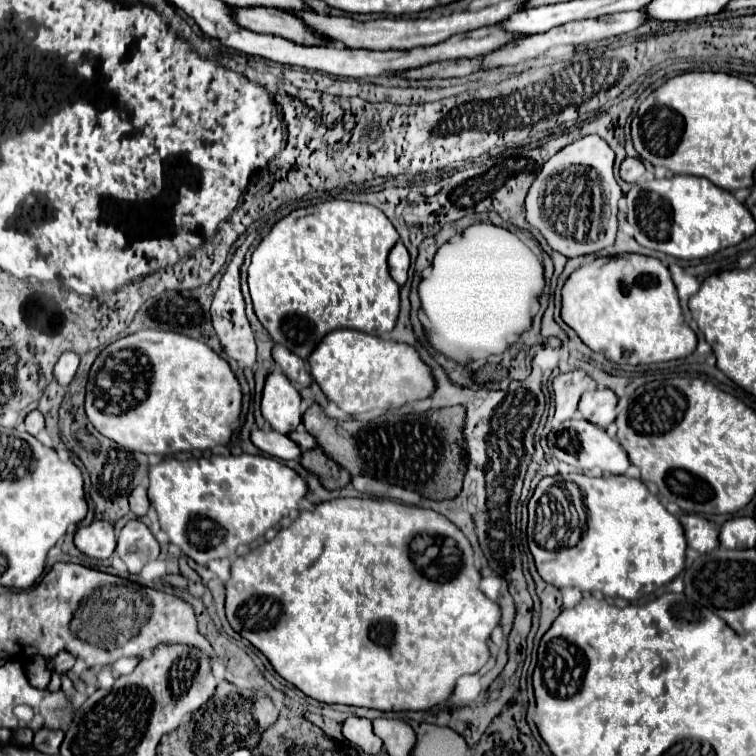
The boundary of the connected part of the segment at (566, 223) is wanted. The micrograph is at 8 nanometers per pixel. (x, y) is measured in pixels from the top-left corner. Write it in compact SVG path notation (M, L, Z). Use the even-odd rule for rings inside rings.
M598 135L582 137L550 157L526 195L526 221L538 229L546 243L566 255L598 253L614 243L616 211L622 197L612 173L614 151Z

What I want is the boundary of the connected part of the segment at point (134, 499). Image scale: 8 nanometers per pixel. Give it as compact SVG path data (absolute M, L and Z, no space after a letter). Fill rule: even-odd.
M142 487L142 493L138 495L130 495L130 511L136 515L136 517L144 517L146 511L148 511L148 497L146 497L146 489Z

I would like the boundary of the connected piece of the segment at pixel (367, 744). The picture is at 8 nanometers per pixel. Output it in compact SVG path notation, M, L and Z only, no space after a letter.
M348 717L342 723L342 733L344 737L358 745L362 751L366 753L378 753L382 749L382 741L378 739L378 735L374 735L372 731L372 721L364 719L364 717Z

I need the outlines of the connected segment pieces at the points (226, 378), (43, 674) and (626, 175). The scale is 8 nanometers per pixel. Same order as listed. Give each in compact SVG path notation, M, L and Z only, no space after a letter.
M138 331L100 351L86 385L84 411L90 423L128 451L160 454L164 458L190 449L214 449L230 441L230 425L240 415L242 393L230 365L206 343L170 331Z
M34 657L28 667L30 667L30 671L28 671L30 685L36 689L46 689L46 685L50 683L50 673L46 671L46 661L42 657Z
M626 157L620 165L620 177L626 181L626 183L638 183L642 177L644 177L644 165L640 159L632 159L632 157Z

